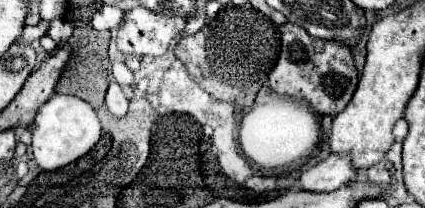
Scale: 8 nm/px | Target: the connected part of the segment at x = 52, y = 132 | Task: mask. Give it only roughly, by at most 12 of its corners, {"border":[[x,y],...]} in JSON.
{"border":[[54,94],[28,128],[42,170],[58,170],[100,140],[94,108]]}

